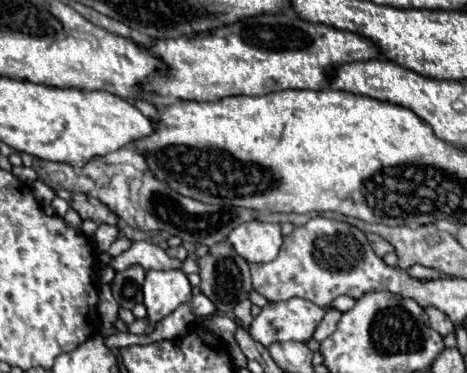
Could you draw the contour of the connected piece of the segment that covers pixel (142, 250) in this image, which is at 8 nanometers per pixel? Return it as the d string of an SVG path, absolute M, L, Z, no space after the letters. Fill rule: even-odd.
M137 241L133 243L125 253L111 259L111 267L115 271L127 269L127 265L139 263L143 269L181 269L183 261L169 257L159 245L153 245L149 241Z

